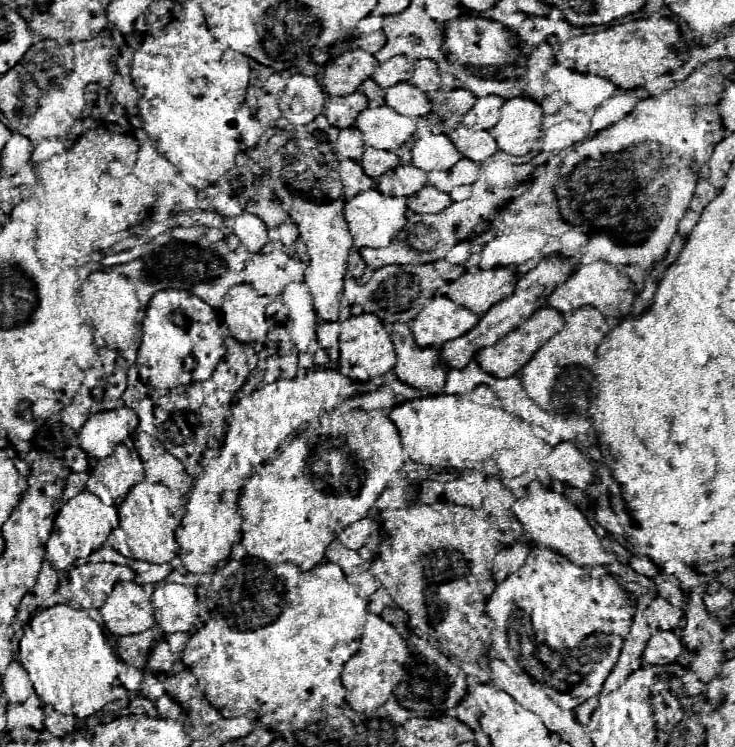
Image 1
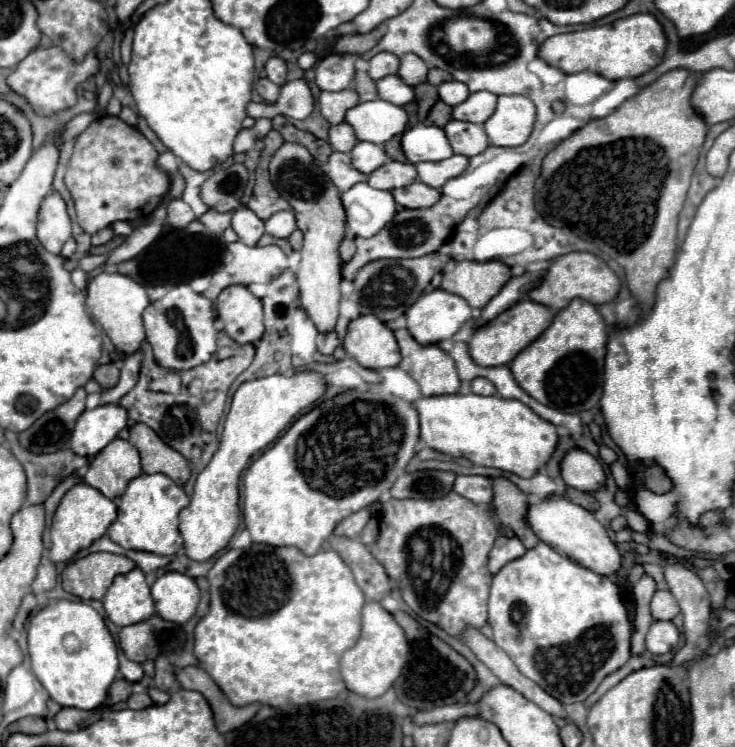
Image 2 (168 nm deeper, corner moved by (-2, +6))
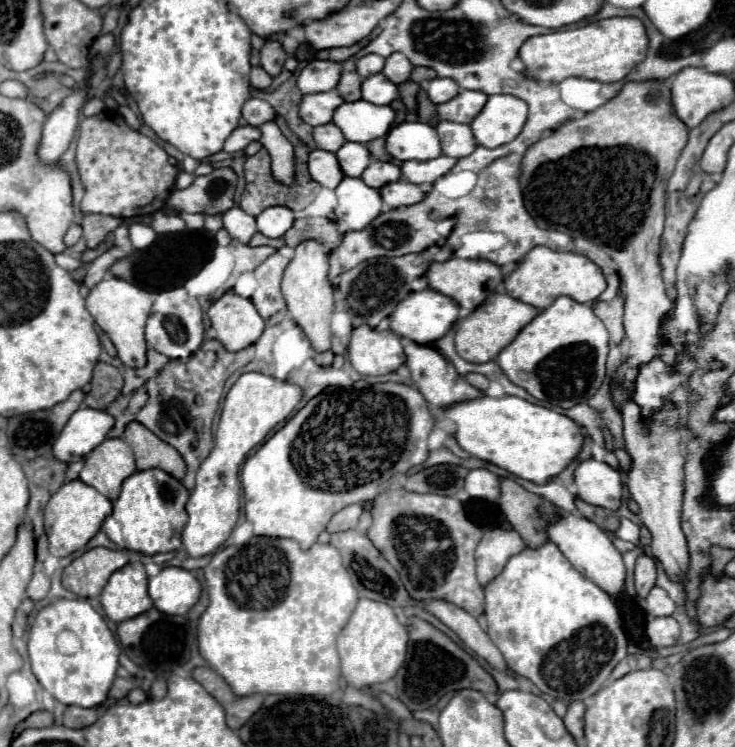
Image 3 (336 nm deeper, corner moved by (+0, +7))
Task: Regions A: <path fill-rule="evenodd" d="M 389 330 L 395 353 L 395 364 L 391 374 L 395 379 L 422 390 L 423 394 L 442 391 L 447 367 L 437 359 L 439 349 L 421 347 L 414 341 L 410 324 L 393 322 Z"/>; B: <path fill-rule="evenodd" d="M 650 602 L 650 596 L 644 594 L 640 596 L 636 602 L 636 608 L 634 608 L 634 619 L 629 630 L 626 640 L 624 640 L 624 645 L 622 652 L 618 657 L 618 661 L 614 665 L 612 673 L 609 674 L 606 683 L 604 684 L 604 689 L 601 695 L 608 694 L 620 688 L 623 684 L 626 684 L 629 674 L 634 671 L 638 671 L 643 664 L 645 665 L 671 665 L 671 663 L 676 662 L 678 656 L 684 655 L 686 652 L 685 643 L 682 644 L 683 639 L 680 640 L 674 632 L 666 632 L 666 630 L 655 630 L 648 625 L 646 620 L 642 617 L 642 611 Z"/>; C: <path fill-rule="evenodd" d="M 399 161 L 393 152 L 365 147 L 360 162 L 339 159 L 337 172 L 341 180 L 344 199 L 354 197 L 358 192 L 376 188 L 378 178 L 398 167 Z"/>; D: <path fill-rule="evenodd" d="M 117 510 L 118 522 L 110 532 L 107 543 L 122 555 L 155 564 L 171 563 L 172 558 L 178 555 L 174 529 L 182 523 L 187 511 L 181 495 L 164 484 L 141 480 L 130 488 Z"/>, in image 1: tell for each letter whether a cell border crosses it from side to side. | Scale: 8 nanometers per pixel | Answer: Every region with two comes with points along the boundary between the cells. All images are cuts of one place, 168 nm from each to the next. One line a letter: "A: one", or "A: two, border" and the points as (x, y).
A: one
B: two, border (655, 630), (646, 642), (646, 647), (642, 652), (642, 661), (644, 663)
C: two, border (359, 163), (361, 171), (376, 182)
D: one

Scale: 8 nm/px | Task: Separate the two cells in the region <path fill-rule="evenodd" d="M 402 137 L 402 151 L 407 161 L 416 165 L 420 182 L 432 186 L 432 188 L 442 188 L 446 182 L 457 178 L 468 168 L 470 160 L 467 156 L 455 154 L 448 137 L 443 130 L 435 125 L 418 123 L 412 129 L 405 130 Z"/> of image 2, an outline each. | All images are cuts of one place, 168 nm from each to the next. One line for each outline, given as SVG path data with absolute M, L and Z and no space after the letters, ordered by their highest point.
M426 122L405 130L401 137L402 151L407 161L414 165L424 161L446 160L455 154L443 128Z
M454 154L451 158L438 162L418 162L416 163L417 180L432 186L432 188L442 188L446 182L460 176L469 164L470 160L467 156L461 154Z

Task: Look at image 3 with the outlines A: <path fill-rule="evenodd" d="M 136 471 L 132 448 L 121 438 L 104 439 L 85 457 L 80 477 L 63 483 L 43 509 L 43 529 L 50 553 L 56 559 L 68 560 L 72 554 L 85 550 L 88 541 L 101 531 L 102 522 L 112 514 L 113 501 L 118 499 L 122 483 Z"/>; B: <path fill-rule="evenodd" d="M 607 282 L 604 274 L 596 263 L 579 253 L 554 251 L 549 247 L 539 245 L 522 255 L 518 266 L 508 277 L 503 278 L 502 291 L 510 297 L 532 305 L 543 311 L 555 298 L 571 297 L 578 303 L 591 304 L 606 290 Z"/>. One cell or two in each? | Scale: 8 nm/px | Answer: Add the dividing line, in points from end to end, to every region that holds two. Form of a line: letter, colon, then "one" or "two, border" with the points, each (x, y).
A: two, border (78, 478), (93, 486), (112, 502)
B: one

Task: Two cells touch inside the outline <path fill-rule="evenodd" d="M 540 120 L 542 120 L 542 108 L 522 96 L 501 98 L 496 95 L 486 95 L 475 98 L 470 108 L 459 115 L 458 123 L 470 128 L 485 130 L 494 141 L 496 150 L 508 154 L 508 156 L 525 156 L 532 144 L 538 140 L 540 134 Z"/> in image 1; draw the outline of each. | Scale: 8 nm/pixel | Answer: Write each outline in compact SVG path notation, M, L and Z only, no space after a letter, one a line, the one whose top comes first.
M496 95L475 98L470 108L459 115L459 125L485 131L491 129L496 124L504 100L505 98Z
M522 96L505 99L496 124L487 130L496 150L508 156L525 156L540 134L542 108Z

